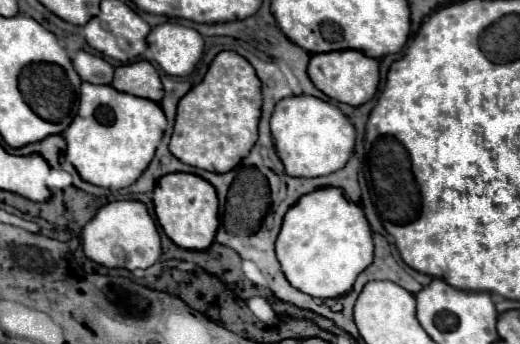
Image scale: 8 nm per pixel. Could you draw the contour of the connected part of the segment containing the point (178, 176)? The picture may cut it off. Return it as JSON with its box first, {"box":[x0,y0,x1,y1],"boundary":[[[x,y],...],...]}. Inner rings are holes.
{"box":[153,173,219,251],"boundary":[[[169,173],[157,181],[153,191],[153,203],[155,203],[157,221],[161,223],[165,235],[177,247],[191,249],[191,251],[209,249],[219,227],[217,193],[211,183],[191,173]]]}

